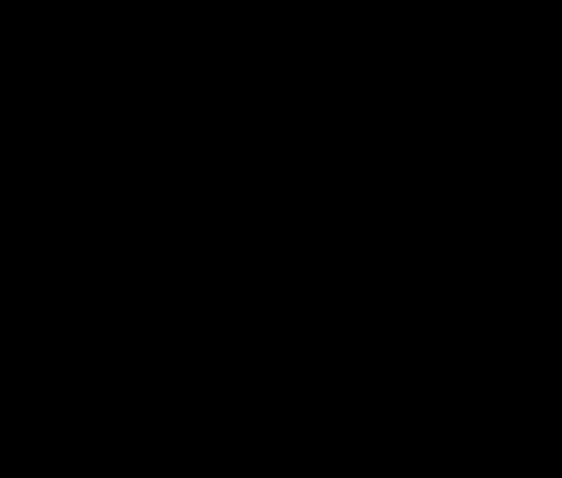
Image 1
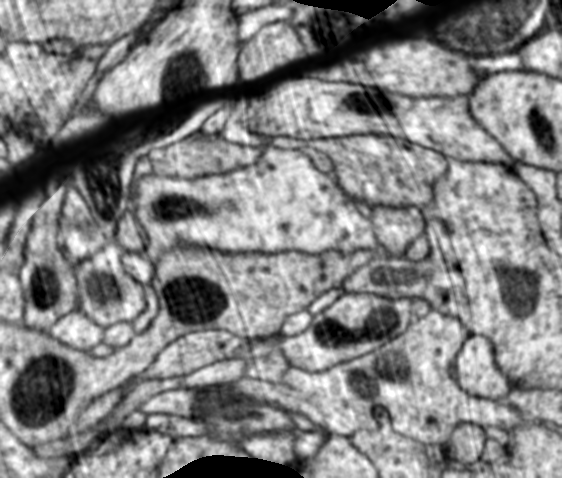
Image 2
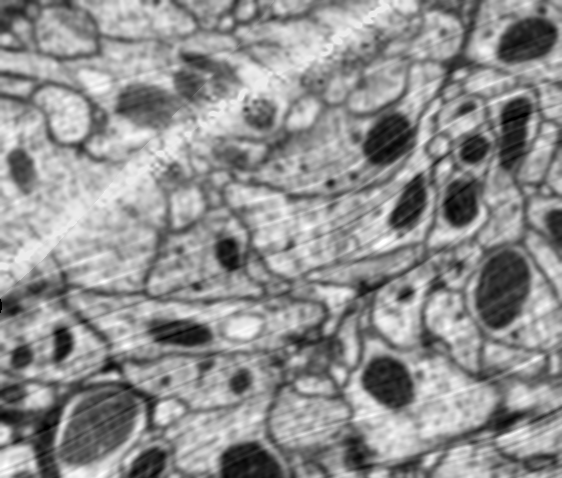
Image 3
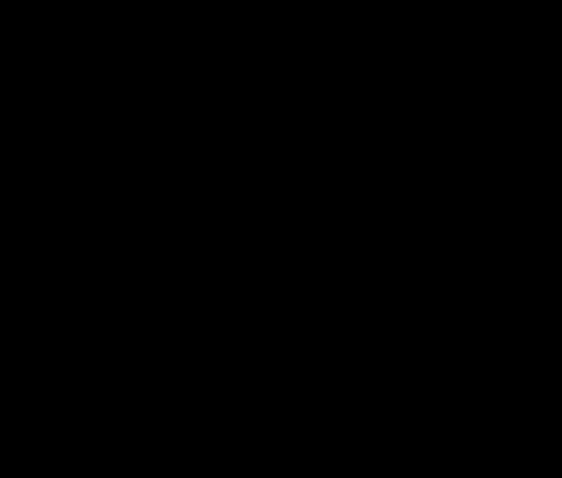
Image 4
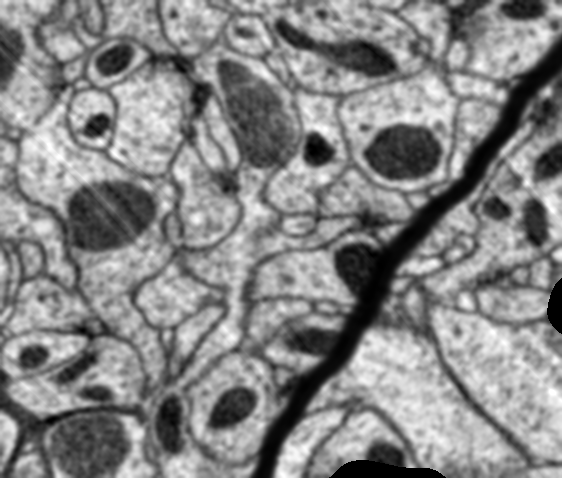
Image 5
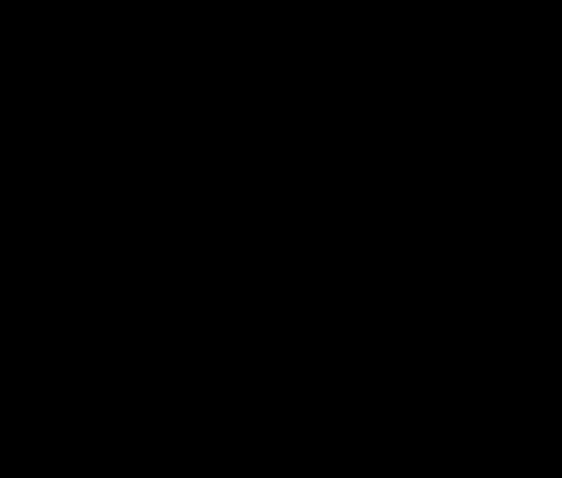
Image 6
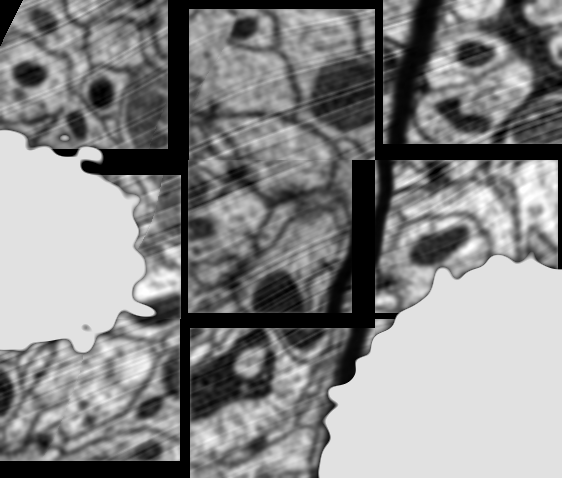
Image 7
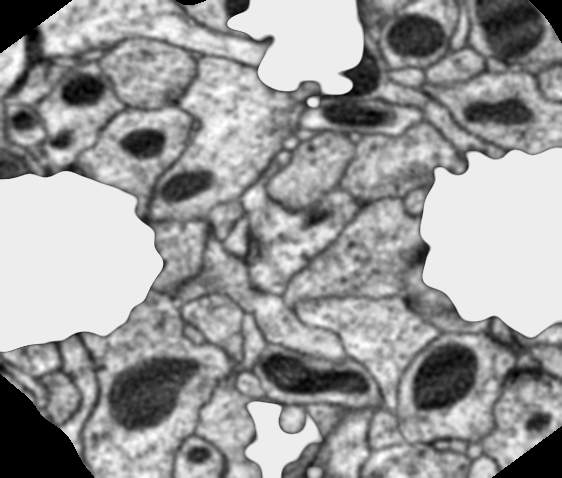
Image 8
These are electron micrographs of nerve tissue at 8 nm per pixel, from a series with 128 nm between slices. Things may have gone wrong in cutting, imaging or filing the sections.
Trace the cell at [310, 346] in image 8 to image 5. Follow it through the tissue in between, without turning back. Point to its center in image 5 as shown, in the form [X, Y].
[256, 102]

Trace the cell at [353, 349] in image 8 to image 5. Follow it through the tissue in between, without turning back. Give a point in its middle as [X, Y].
[323, 152]

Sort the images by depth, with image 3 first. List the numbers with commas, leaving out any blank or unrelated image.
3, 2, 8, 5, 7

